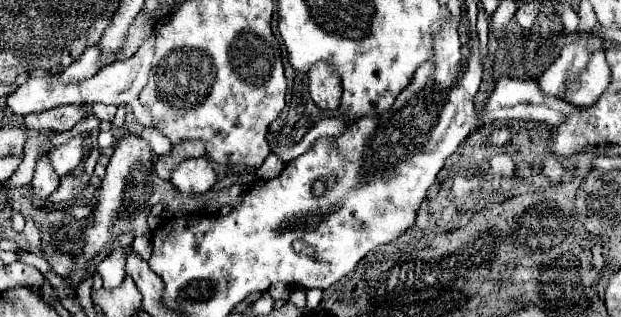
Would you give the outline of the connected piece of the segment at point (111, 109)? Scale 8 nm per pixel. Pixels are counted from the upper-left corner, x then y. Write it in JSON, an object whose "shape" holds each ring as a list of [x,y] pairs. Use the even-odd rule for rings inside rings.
{"shape":[[[92,105],[92,109],[100,121],[112,121],[116,115],[116,105]]]}

